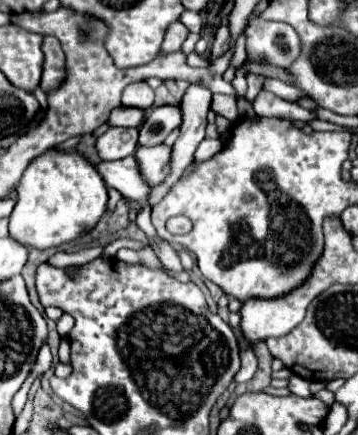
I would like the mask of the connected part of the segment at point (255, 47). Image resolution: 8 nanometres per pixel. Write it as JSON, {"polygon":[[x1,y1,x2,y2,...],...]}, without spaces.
{"polygon":[[255,17,245,35,249,61,263,57,275,67,287,67,299,55,299,37,287,23,263,21,261,17]]}

